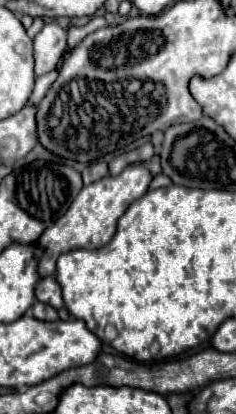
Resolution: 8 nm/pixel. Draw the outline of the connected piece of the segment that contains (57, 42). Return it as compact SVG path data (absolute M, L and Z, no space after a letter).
M57 23L45 25L37 37L33 39L33 57L35 57L35 75L45 75L55 69L57 59L65 49L67 31L61 29Z

